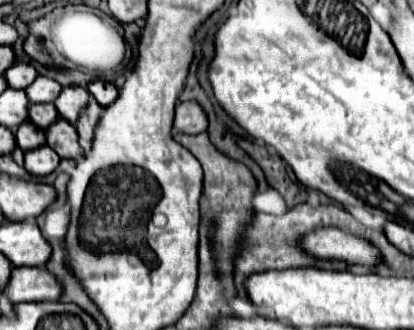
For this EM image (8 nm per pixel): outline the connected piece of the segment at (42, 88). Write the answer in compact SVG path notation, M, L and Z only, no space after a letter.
M38 76L24 92L30 102L54 102L60 94L62 86L56 80L50 80L46 76Z

